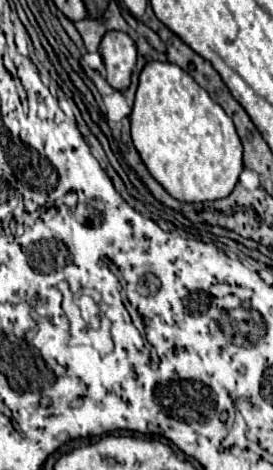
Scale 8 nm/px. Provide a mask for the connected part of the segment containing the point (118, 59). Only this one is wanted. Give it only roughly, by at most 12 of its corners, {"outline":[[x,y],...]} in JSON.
{"outline":[[107,31],[99,53],[107,83],[117,91],[131,85],[137,61],[133,39]]}

